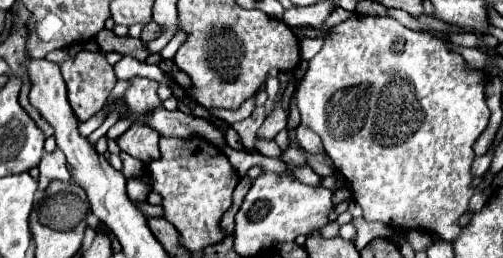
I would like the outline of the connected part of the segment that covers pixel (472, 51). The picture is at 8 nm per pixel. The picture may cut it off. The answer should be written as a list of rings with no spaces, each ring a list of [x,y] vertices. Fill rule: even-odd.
[[[449,43],[451,49],[455,52],[458,52],[473,66],[473,68],[483,68],[487,64],[487,54],[483,54],[479,48],[465,48],[453,43]]]

